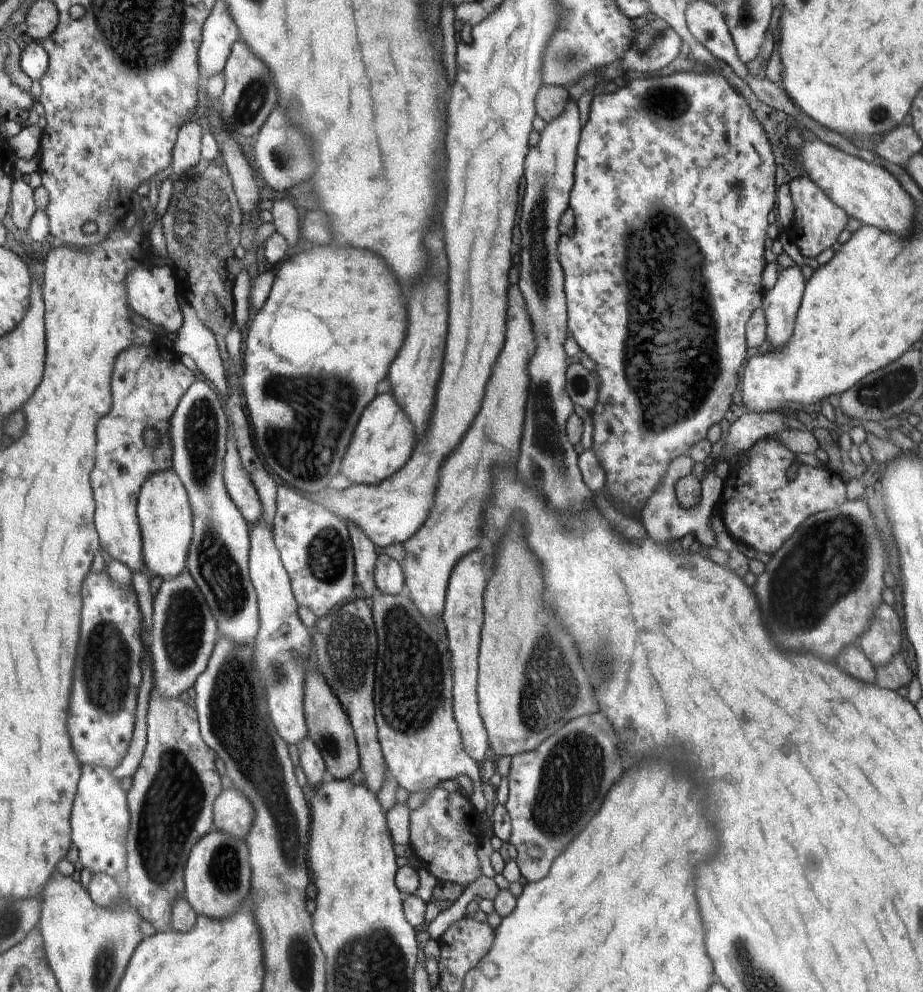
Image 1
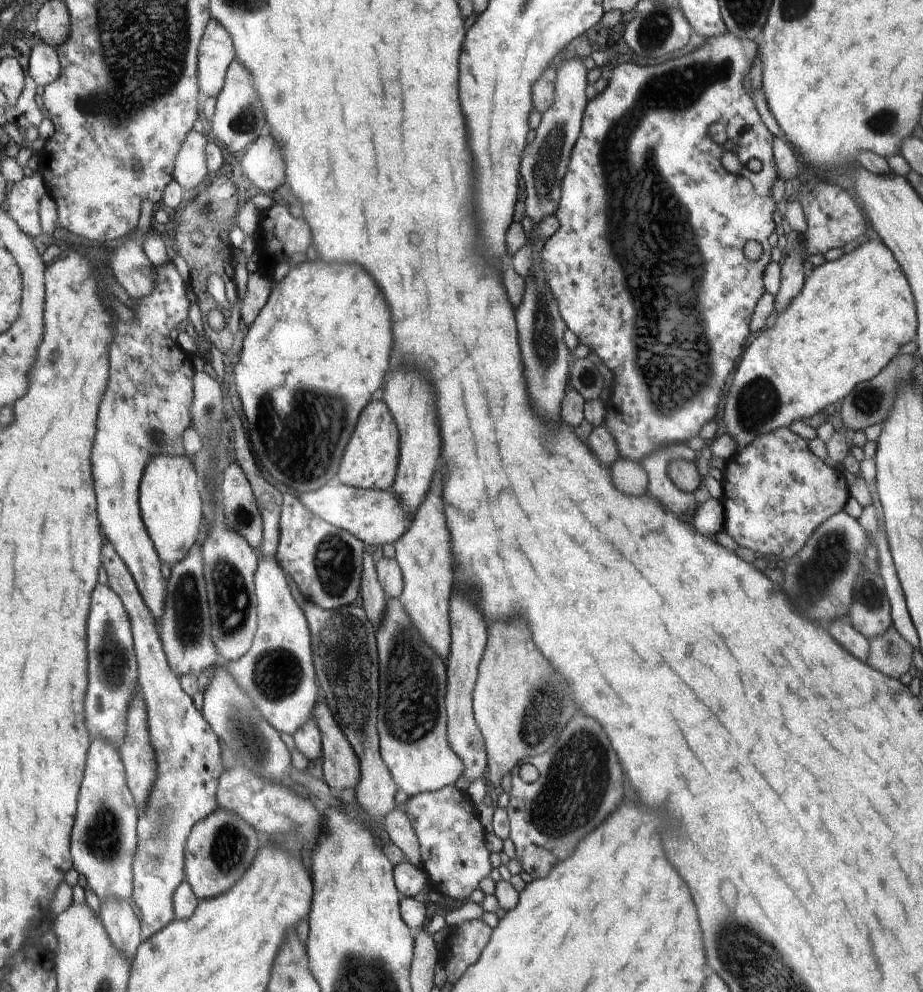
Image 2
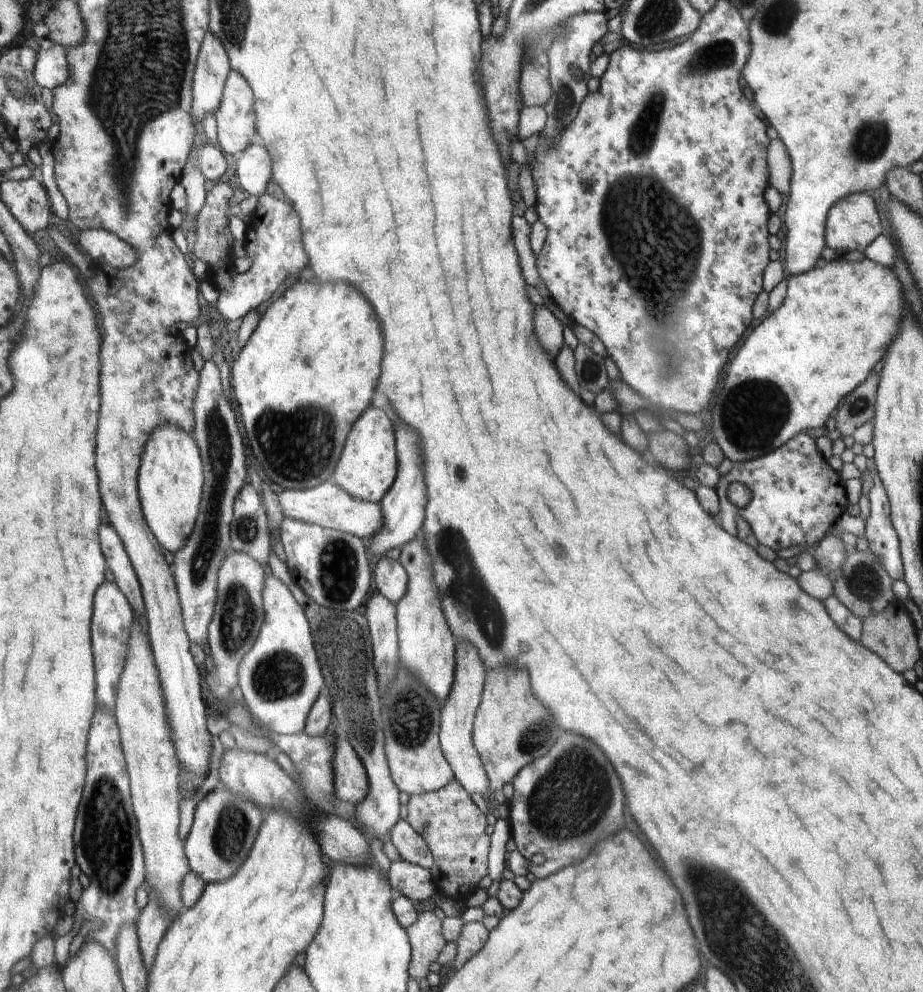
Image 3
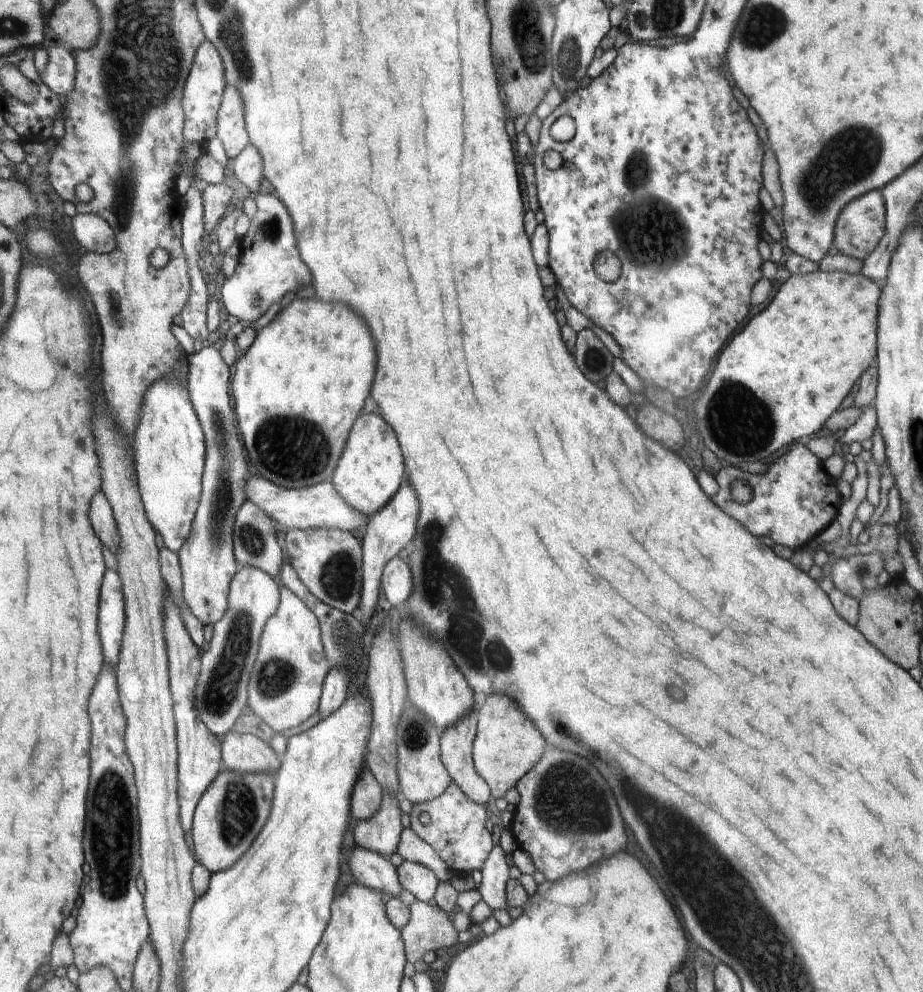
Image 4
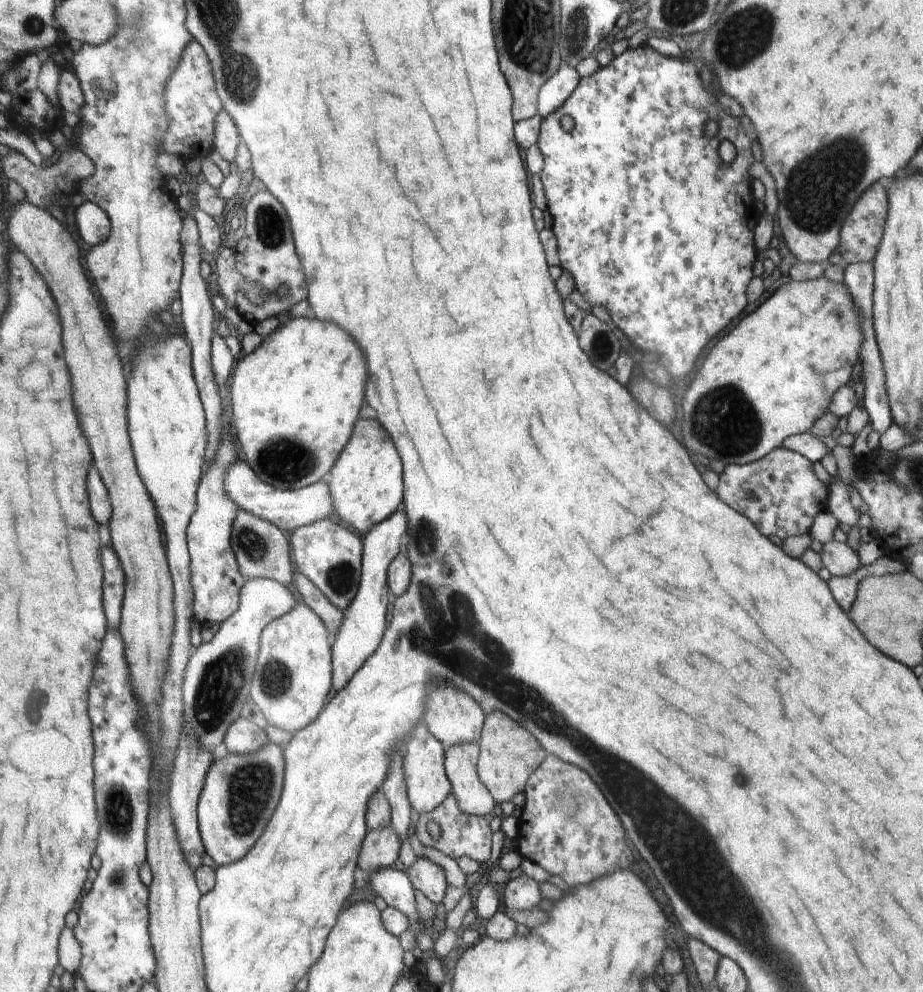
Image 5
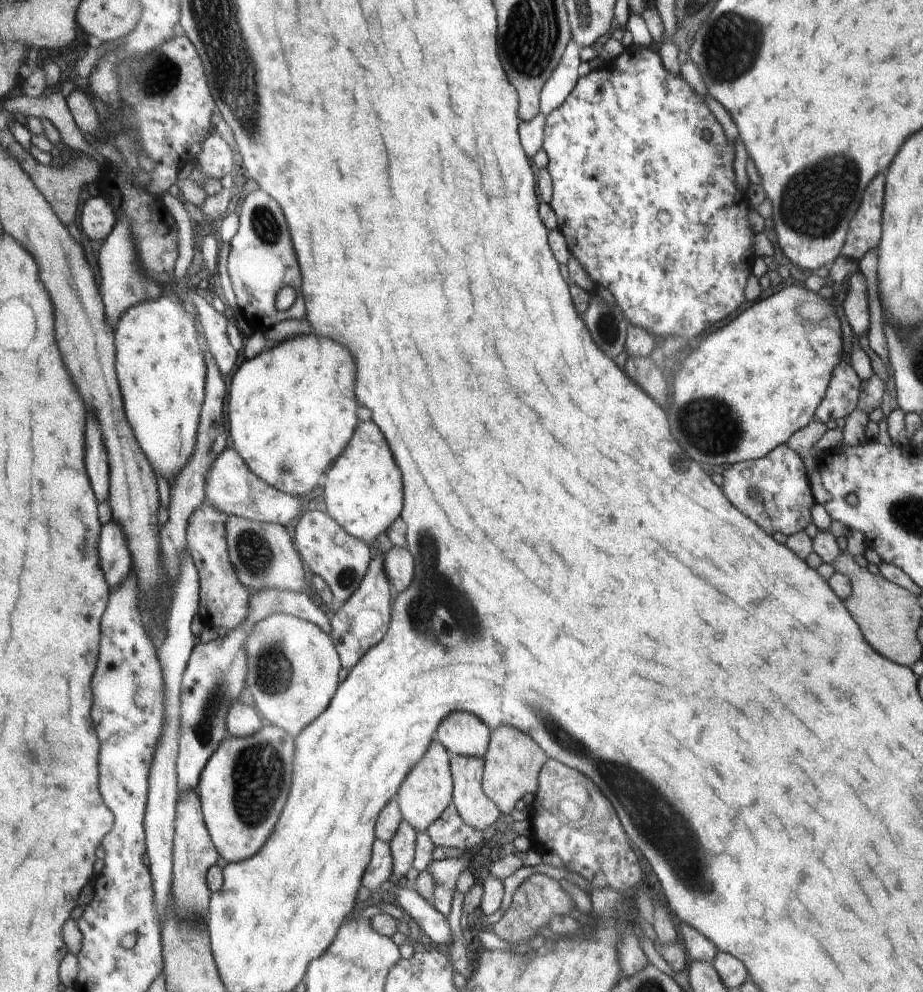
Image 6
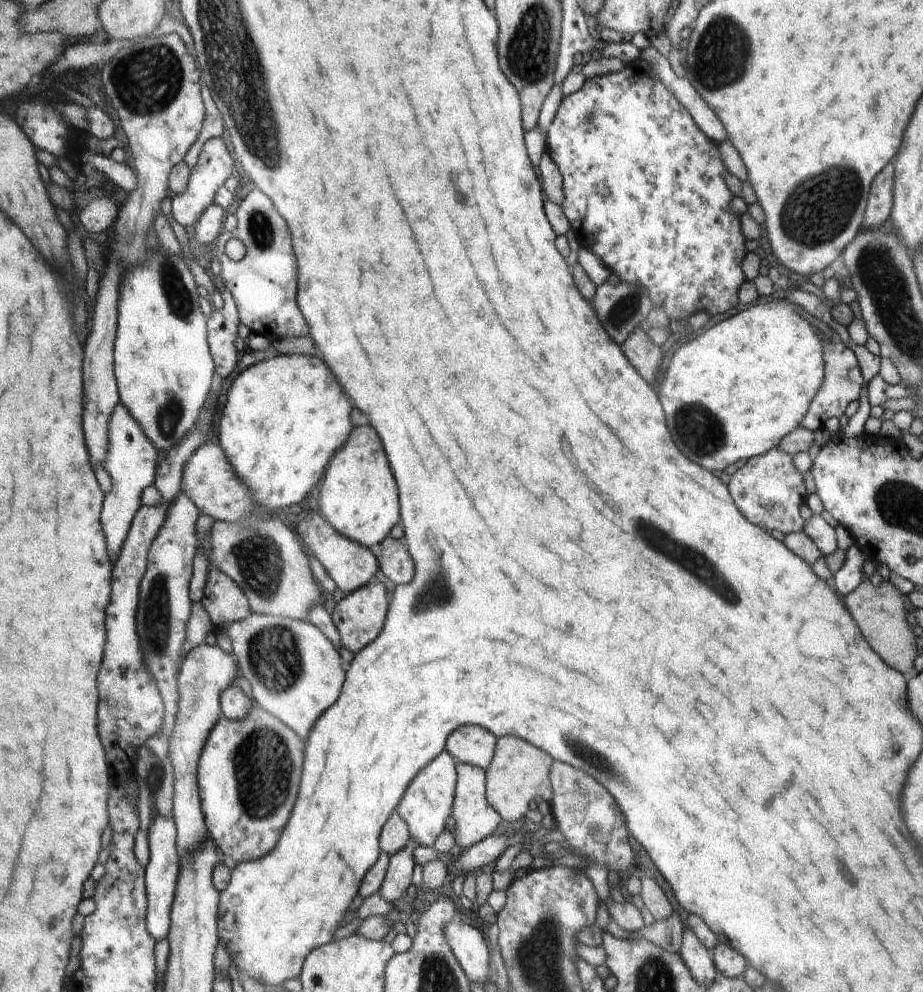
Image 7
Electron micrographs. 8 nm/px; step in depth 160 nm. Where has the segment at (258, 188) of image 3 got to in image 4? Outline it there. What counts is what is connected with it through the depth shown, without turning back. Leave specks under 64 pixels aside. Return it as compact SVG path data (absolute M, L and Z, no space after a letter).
M252 143L235 159L234 173L251 192L258 194L258 189L264 178L264 162L257 147Z

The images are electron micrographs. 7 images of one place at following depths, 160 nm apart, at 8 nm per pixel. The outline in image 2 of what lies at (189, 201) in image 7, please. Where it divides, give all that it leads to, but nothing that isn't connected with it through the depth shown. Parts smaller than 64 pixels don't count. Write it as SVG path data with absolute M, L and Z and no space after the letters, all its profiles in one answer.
M240 59L234 61L229 68L225 89L217 98L216 113L211 121L213 132L221 146L228 147L237 155L241 155L258 137L271 134L254 86L253 76Z

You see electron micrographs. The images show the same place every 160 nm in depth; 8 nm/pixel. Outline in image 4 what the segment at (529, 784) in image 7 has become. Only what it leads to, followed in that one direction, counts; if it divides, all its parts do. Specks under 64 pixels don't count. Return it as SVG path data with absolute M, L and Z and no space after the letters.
M494 693L485 698L486 706L477 712L477 731L473 742L476 772L486 781L494 798L502 798L516 786L545 754L548 743L535 722L521 706L506 695Z

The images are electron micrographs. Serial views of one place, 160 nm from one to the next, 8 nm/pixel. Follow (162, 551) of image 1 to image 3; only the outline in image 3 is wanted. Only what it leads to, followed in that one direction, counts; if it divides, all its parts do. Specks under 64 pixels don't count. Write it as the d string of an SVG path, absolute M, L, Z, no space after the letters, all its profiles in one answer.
M157 429L146 447L140 490L146 518L162 546L177 554L189 544L197 529L205 494L205 466L198 441L184 429Z

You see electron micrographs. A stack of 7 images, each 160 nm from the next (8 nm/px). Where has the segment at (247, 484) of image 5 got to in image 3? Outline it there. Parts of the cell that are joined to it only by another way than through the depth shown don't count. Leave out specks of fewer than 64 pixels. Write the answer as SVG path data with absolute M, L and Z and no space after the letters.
M333 481L322 482L320 486L309 489L284 489L277 494L277 497L285 517L336 529L361 539L374 537L385 526L380 503L356 498Z

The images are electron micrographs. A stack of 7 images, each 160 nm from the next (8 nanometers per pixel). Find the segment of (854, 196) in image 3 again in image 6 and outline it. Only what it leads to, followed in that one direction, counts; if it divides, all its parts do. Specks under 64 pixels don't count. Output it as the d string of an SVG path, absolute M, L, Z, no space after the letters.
M880 171L866 187L861 205L850 221L842 254L859 262L881 239L885 173Z

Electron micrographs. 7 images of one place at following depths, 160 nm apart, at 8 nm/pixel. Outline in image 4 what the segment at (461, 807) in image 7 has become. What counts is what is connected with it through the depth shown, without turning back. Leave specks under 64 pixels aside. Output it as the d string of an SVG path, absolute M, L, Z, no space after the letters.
M474 693L474 710L470 709L470 714L467 714L466 718L457 720L454 726L449 726L449 729L442 733L441 738L442 762L450 766L450 774L454 774L454 784L461 787L471 801L481 805L490 800L490 789L486 781L476 772L473 763L473 742L477 731L477 712L482 708L486 697L484 693Z

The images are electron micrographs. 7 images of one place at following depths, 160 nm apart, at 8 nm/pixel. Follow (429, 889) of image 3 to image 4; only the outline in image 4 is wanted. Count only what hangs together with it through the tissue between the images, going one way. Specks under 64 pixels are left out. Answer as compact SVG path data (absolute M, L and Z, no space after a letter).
M403 861L397 867L397 875L404 894L413 897L413 900L430 902L434 898L436 888L438 888L438 877L429 867L422 866L420 863Z

